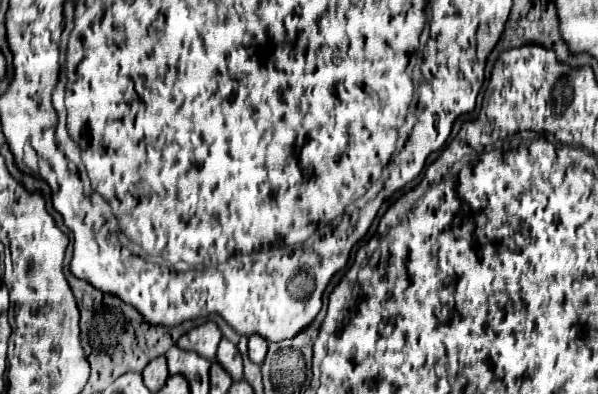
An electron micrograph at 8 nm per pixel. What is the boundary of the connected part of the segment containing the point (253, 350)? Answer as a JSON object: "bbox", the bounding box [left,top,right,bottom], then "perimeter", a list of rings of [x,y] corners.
{"bbox":[248,336,268,364],"perimeter":[[[250,336],[248,340],[248,358],[254,362],[254,364],[262,364],[264,358],[266,358],[266,352],[268,352],[268,342],[260,336]]]}

